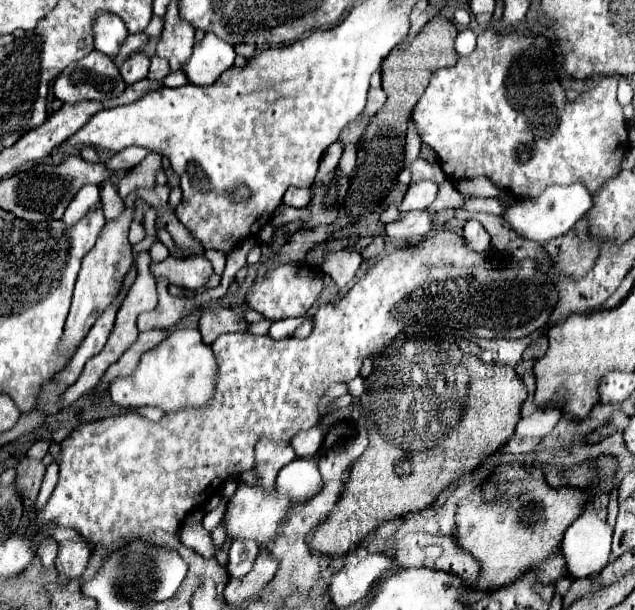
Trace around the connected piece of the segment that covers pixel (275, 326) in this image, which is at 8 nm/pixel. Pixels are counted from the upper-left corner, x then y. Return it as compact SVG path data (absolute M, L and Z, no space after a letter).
M302 315L302 317L294 317L294 319L280 319L280 321L274 321L268 335L270 335L272 339L292 337L294 329L296 329L302 321L306 321L306 319L312 319L312 315Z

